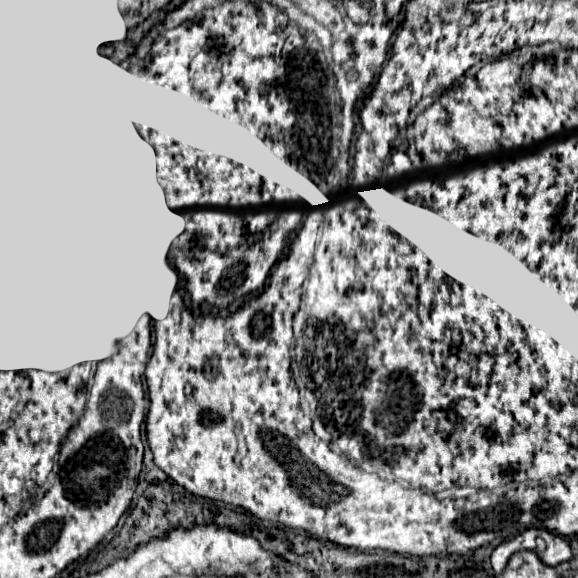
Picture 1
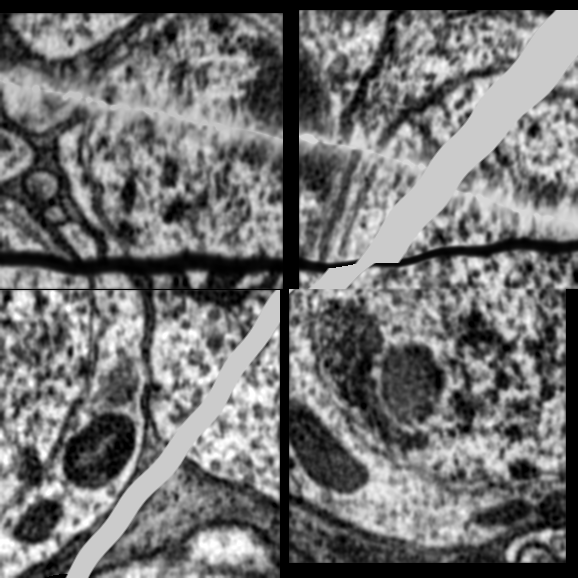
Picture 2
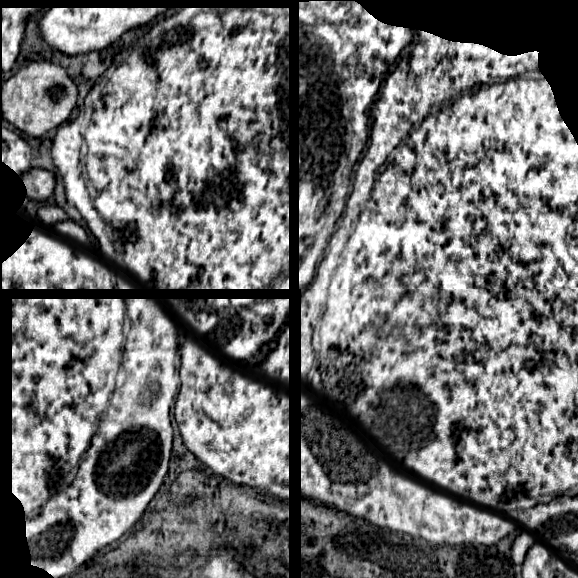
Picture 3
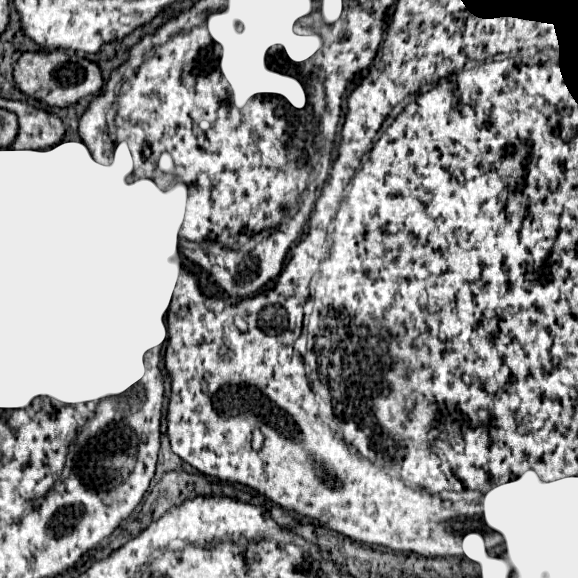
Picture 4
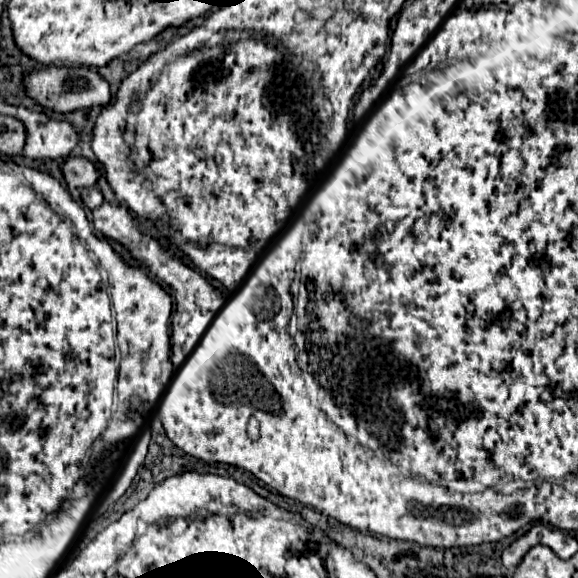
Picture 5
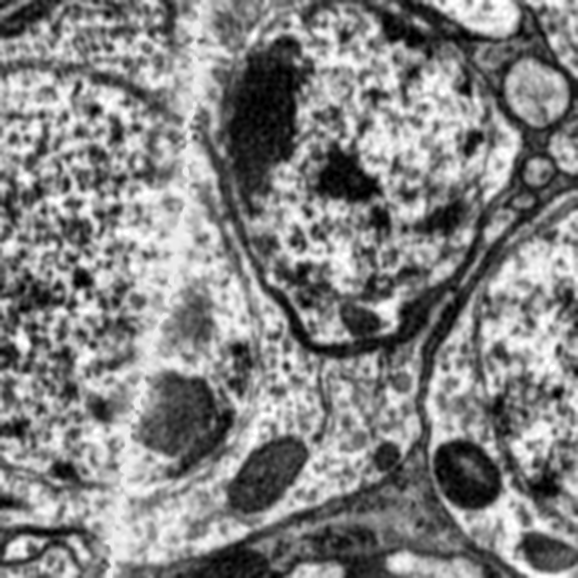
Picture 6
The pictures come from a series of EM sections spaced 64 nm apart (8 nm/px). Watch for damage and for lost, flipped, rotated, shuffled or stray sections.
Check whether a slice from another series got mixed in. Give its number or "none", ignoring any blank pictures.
none

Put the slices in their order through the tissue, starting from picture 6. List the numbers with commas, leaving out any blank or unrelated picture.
6, 3, 2, 1, 4, 5

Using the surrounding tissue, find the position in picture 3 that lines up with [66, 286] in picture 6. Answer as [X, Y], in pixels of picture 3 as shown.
[518, 303]

